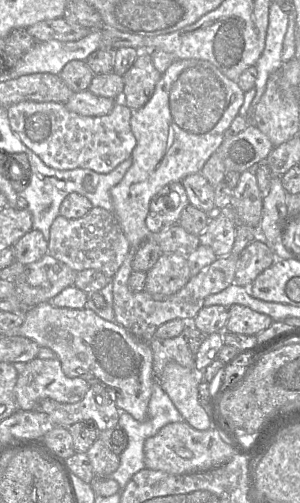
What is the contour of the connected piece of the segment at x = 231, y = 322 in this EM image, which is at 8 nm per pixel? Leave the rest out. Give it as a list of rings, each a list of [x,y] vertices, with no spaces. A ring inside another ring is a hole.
[[[231,305],[228,312],[229,316],[225,331],[231,333],[256,336],[266,330],[273,322],[270,316],[243,305]]]

